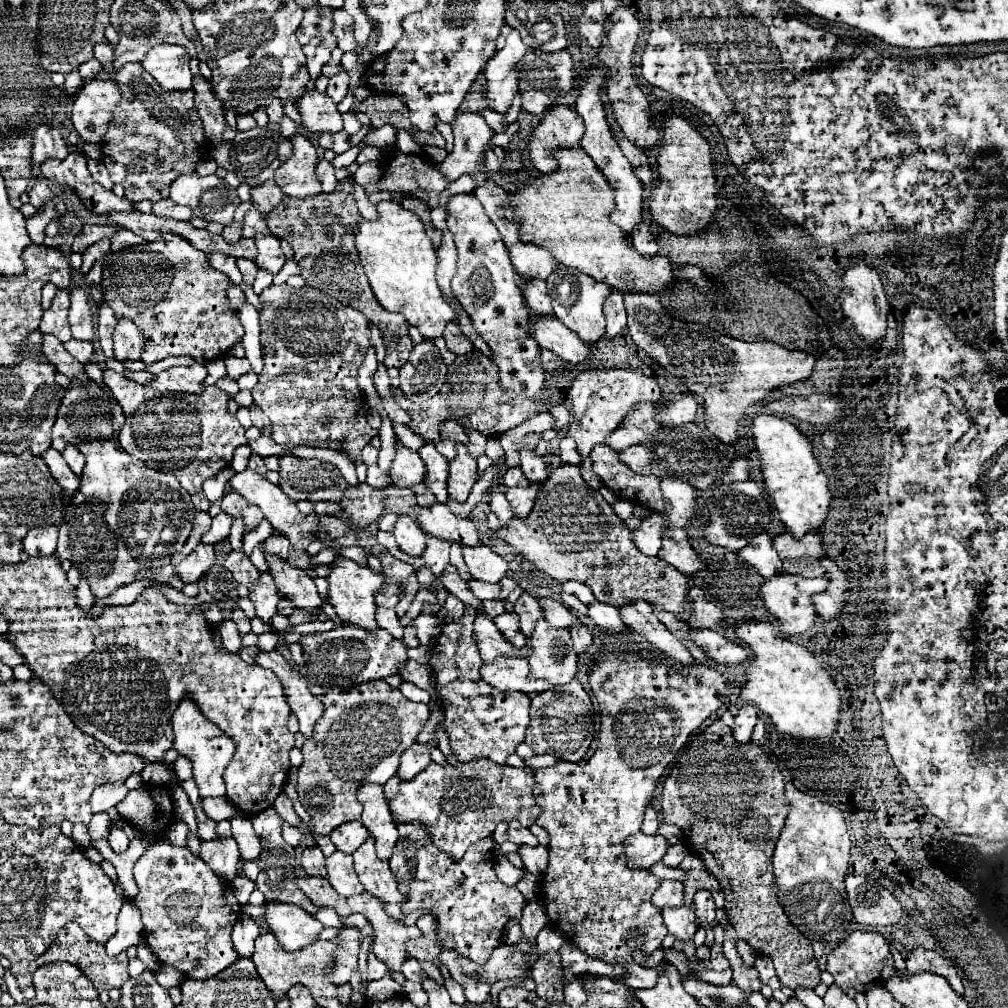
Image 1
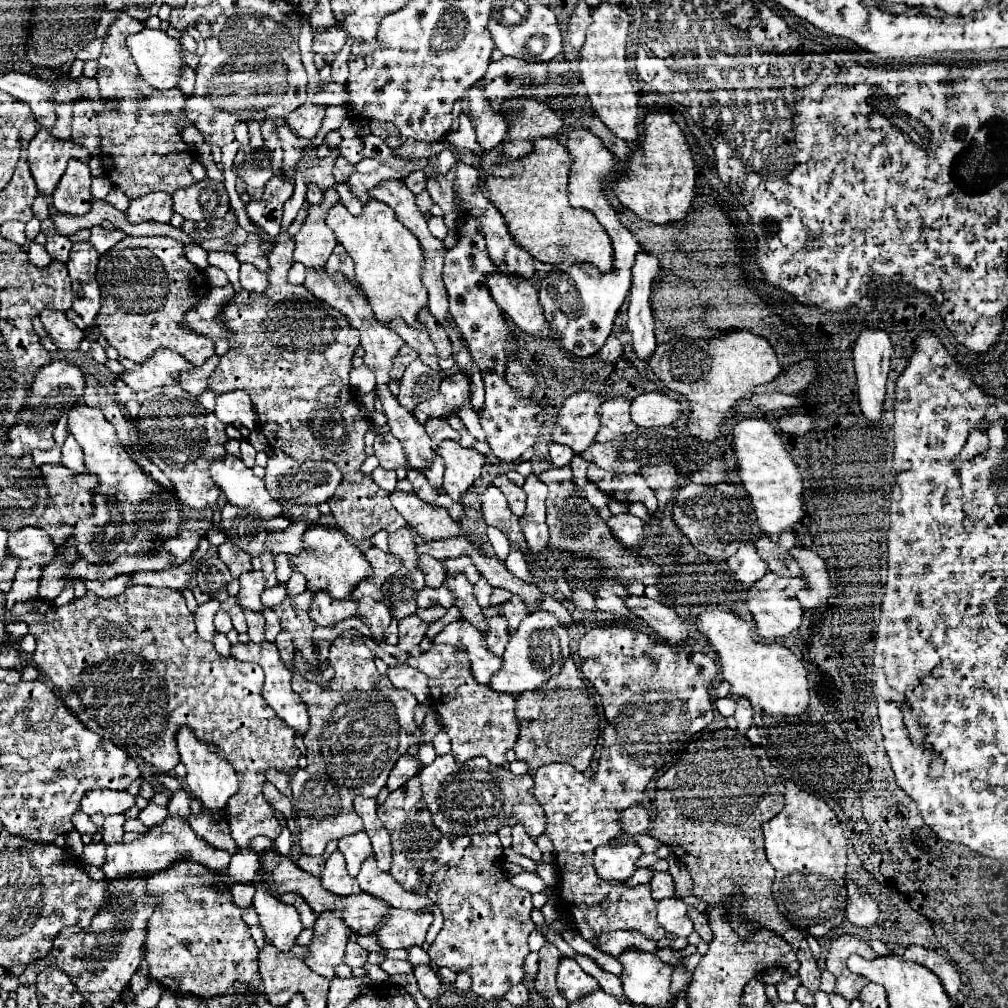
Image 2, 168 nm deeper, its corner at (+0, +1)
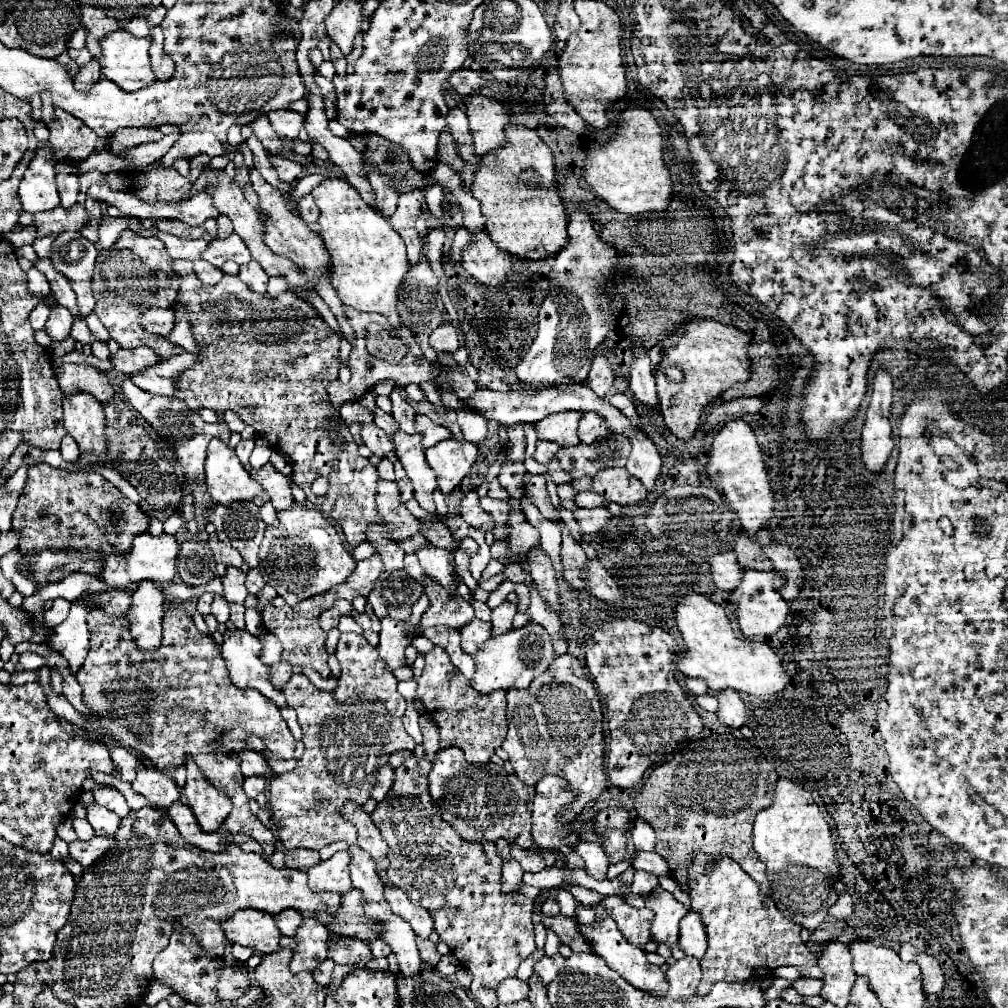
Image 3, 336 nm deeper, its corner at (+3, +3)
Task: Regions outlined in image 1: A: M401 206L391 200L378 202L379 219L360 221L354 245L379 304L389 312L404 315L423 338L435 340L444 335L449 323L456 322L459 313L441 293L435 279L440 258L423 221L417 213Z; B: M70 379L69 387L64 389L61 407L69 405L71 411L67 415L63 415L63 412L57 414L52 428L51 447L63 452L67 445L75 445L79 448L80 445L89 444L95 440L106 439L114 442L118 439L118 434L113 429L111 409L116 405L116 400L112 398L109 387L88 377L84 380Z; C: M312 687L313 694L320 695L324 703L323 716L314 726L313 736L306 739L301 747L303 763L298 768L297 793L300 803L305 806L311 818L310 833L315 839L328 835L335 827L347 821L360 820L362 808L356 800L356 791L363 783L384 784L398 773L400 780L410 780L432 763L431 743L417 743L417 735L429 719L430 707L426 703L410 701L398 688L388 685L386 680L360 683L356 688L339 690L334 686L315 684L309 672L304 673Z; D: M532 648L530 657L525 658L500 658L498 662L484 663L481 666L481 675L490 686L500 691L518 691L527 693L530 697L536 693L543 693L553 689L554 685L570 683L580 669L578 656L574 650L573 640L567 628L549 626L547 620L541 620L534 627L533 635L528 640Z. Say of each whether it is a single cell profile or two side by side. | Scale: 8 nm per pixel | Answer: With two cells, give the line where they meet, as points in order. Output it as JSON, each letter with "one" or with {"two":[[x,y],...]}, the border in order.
{"A":"one","B":"one","C":{"two":[[416,742],[400,755],[396,772]]},"D":{"two":[[528,659],[529,673],[534,678],[546,678],[553,685]]}}

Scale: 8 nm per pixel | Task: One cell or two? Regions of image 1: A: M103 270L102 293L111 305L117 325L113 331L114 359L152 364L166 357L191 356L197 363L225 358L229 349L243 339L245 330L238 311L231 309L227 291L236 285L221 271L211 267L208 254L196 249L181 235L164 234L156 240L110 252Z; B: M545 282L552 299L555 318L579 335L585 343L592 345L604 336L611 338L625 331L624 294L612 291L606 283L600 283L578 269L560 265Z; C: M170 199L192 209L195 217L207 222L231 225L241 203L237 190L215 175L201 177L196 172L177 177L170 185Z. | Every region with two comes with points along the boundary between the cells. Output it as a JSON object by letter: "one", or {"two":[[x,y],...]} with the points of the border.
{"A":{"two":[[117,318],[122,315],[130,318],[142,334],[143,345],[140,352],[140,360]]},"B":{"two":[[612,291],[606,295],[603,301],[605,335]]},"C":"one"}

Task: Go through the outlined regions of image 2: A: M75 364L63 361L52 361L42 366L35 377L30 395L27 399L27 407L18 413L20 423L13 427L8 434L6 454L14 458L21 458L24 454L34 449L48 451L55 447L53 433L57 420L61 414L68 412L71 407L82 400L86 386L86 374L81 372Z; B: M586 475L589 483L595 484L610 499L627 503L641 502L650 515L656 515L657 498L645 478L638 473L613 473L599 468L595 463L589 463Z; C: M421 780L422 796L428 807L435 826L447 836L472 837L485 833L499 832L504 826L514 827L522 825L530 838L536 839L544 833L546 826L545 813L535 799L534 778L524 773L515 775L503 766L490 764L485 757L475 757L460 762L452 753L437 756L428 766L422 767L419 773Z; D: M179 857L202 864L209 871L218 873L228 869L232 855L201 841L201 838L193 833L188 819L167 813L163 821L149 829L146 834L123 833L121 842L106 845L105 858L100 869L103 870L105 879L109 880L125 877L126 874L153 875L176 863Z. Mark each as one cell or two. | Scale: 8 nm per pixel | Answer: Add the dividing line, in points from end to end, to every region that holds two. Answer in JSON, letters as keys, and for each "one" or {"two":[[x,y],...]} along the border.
{"A":"one","B":"one","C":"one","D":"one"}

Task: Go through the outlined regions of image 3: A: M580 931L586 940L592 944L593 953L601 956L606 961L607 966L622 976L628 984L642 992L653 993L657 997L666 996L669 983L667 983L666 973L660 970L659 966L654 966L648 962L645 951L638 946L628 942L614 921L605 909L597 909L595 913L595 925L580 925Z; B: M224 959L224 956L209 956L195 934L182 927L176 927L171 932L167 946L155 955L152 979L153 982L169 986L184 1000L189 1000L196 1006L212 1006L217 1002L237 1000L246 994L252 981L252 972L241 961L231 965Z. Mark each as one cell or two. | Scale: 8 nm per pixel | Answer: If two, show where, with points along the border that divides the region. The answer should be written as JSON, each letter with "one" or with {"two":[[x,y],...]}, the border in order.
{"A":"one","B":"one"}

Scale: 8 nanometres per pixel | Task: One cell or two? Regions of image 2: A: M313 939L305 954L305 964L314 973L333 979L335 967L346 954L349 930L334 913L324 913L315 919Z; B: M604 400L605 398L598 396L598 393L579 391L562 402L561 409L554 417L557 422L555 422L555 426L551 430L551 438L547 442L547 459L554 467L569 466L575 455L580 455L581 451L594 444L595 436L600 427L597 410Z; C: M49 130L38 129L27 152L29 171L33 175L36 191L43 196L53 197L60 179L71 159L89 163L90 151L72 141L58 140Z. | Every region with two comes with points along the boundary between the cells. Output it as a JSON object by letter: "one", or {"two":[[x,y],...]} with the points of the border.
{"A":"one","B":{"two":[[548,442],[566,445],[575,454]]},"C":"one"}

